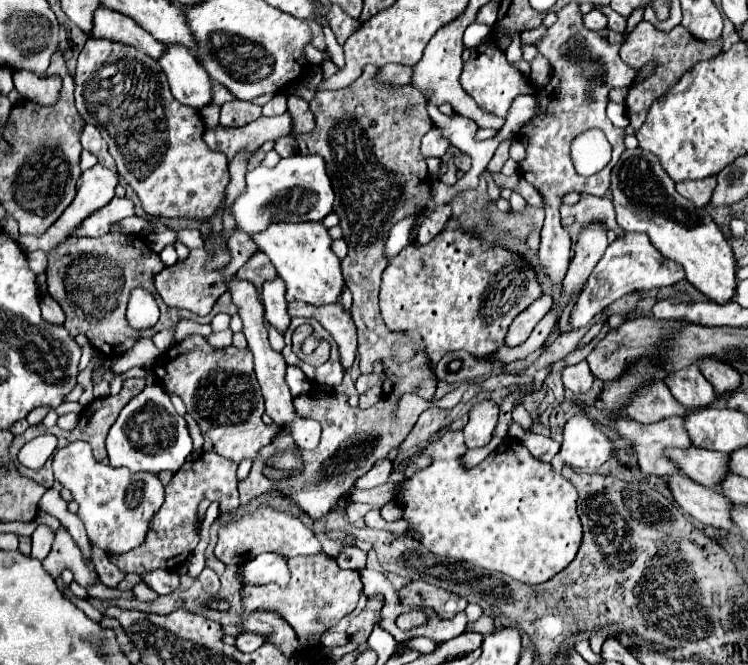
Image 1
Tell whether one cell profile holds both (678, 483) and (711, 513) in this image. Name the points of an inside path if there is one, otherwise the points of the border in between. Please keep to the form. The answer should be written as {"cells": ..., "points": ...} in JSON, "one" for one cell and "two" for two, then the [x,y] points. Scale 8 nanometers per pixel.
{"cells":"one","points":[[695,496]]}

